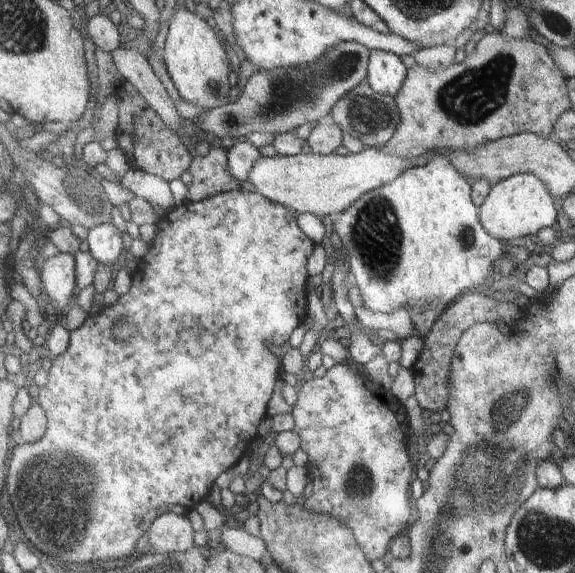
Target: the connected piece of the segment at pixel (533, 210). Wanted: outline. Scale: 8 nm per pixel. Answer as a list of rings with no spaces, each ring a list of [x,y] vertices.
[[[526,173],[509,176],[491,186],[487,197],[479,205],[481,224],[496,240],[509,241],[535,235],[542,228],[550,228],[556,220],[550,196],[537,176]]]

